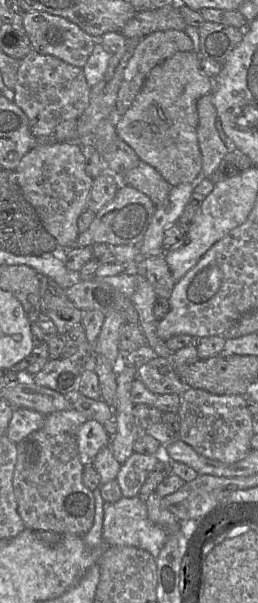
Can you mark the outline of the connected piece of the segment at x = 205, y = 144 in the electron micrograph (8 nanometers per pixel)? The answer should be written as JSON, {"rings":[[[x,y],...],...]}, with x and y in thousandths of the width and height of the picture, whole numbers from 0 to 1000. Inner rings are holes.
{"rings":[[[810,154],[764,169],[767,234],[783,255],[783,290],[814,295],[888,252],[837,214],[841,184]]]}

